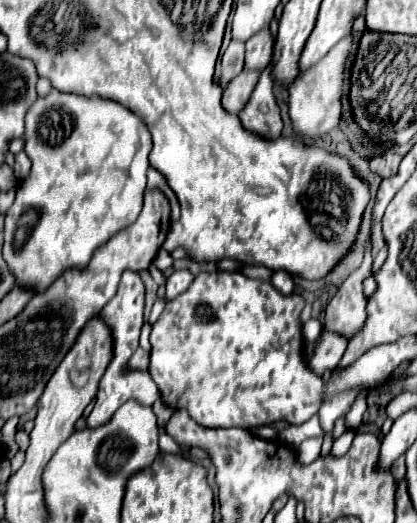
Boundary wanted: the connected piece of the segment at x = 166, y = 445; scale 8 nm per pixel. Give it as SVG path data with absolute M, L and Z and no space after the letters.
M160 432L160 452L170 452L170 454L180 454L180 446L166 434Z

